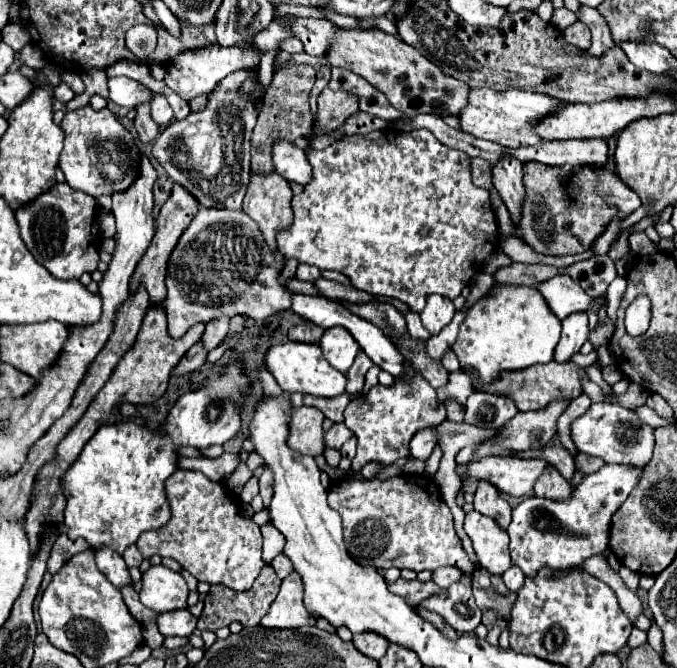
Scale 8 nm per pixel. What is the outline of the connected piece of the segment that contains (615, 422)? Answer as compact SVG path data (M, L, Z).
M597 402L591 404L589 410L579 416L571 424L571 438L579 452L603 458L607 464L633 464L643 466L653 456L653 428L643 424L633 410L627 410L619 404L611 402Z

